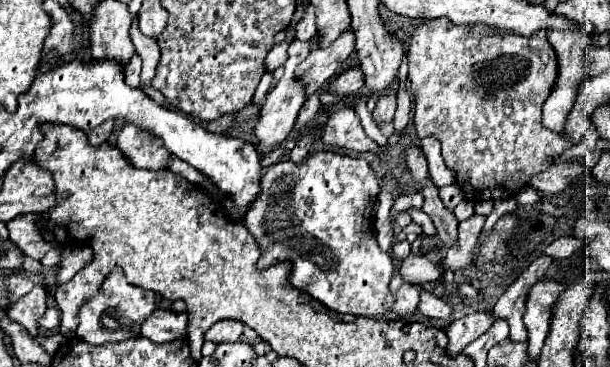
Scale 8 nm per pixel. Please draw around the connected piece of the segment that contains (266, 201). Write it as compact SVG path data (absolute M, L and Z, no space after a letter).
M317 151L309 153L301 163L293 163L291 159L287 159L267 167L267 173L259 181L259 195L243 217L243 225L249 229L261 249L257 267L267 269L269 265L289 261L289 283L337 313L361 317L389 313L393 305L389 281L395 267L391 255L379 249L371 229L377 193L379 179L373 167L365 159L339 155L335 151Z

